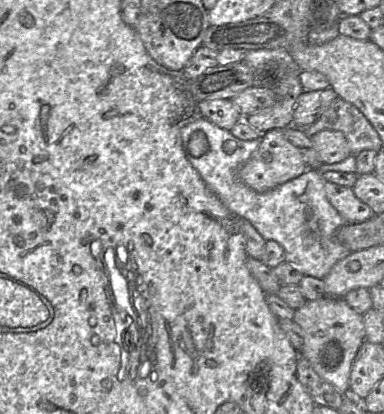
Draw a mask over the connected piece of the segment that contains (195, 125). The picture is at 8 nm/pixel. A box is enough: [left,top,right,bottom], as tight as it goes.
[180,116,351,279]

